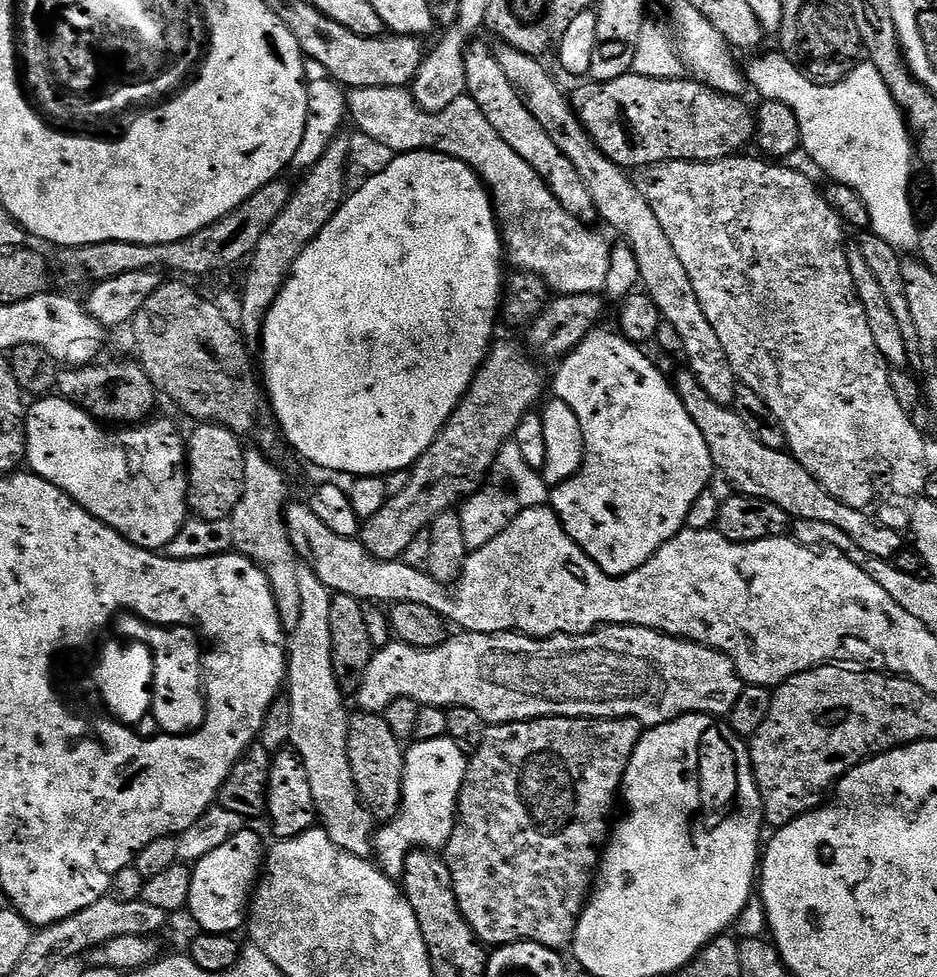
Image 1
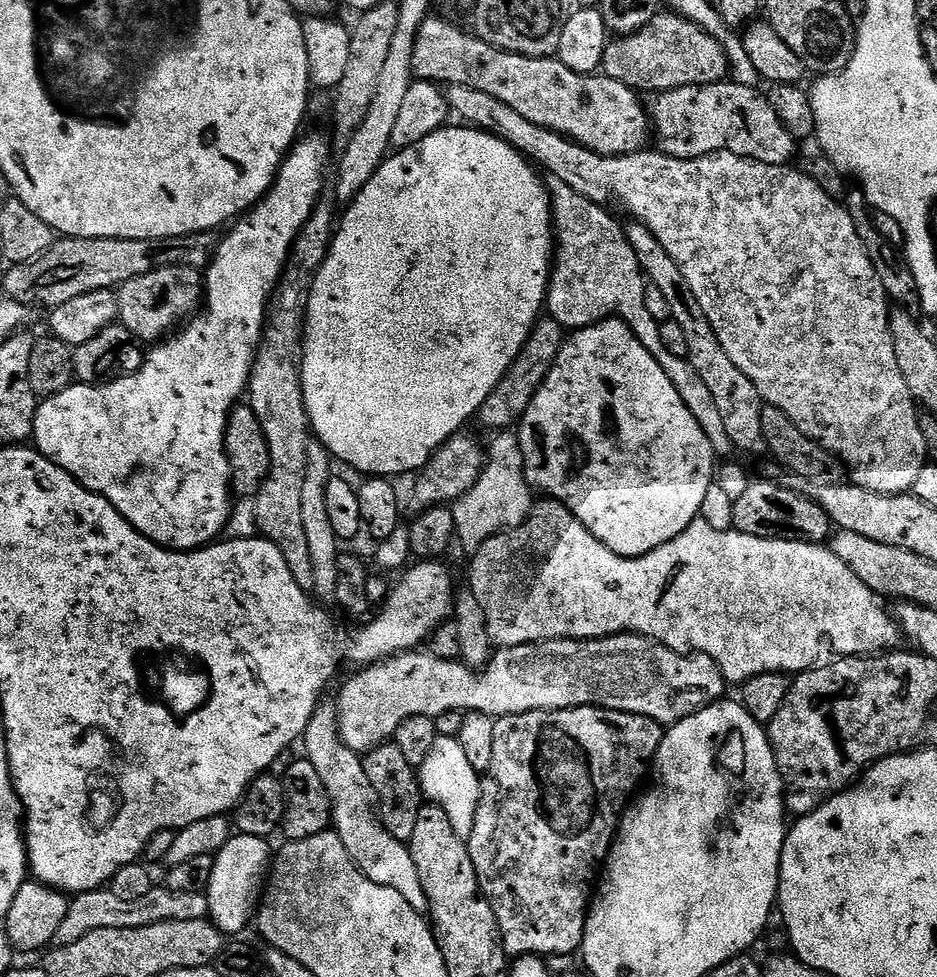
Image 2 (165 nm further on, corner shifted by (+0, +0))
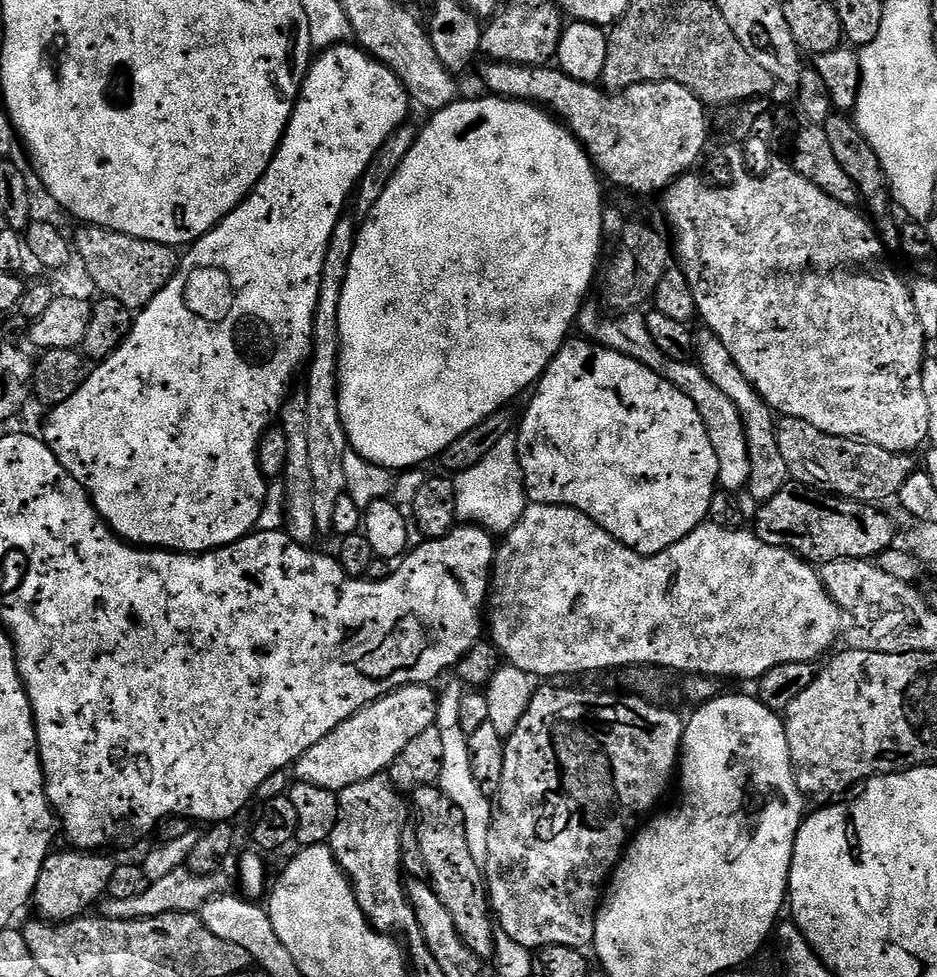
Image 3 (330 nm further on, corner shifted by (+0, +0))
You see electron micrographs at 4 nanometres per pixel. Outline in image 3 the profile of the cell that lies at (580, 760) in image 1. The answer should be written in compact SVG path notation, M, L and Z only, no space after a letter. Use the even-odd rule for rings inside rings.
M548 682L537 687L522 722L514 730L514 734L506 737L504 742L504 765L502 766L502 782L498 789L500 804L495 809L488 839L488 860L482 866L488 882L488 895L492 902L492 910L498 921L498 928L504 932L513 944L521 944L531 950L566 946L567 948L587 949L596 939L596 914L600 911L602 893L609 883L610 877L620 863L626 845L645 823L646 817L653 811L652 807L664 796L668 787L673 787L674 777L680 762L680 743L684 741L685 721L680 720L676 712L668 708L659 708L656 702L649 702L636 694L628 696L611 696L608 692L579 692L576 688L555 688L555 683Z

